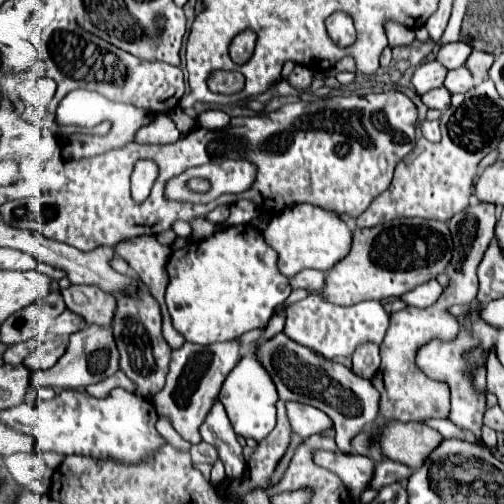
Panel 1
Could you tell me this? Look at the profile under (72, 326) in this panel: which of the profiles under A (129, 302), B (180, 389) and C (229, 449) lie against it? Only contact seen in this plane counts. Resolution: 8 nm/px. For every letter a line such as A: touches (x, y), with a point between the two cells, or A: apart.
A: apart
B: apart
C: apart

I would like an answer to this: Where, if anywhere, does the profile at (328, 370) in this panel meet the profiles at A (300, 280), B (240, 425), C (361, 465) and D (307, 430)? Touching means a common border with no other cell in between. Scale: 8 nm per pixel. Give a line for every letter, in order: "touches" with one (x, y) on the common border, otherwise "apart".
A: apart
B: touches (265, 370)
C: touches (345, 452)
D: touches (314, 407)

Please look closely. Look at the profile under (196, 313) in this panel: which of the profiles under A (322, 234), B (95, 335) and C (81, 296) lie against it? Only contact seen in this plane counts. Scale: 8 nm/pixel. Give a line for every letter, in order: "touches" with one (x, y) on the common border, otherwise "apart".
A: touches (278, 256)
B: apart
C: apart

